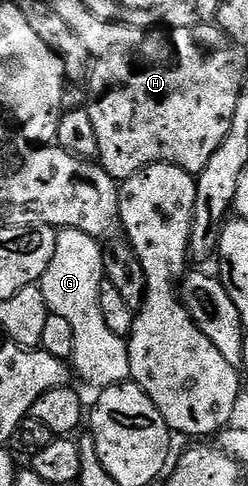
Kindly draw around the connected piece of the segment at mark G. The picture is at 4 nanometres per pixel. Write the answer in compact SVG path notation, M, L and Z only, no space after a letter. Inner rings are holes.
M60 228L57 232L57 250L49 270L45 270L41 287L45 294L47 311L69 321L73 330L73 372L95 390L131 380L129 350L124 337L113 334L101 314L101 286L103 275L104 245L78 228ZM75 364L75 368L74 368Z

